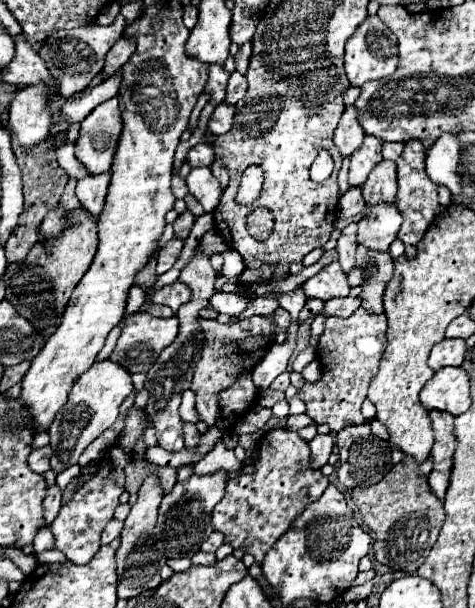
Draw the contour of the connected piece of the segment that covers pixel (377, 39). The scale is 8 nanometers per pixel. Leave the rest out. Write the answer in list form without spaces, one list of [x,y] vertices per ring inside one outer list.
[[[366,17],[366,21],[356,29],[356,33],[346,43],[346,75],[348,81],[356,87],[362,87],[366,81],[388,77],[396,71],[398,65],[398,41],[396,35],[380,21],[380,17]]]

